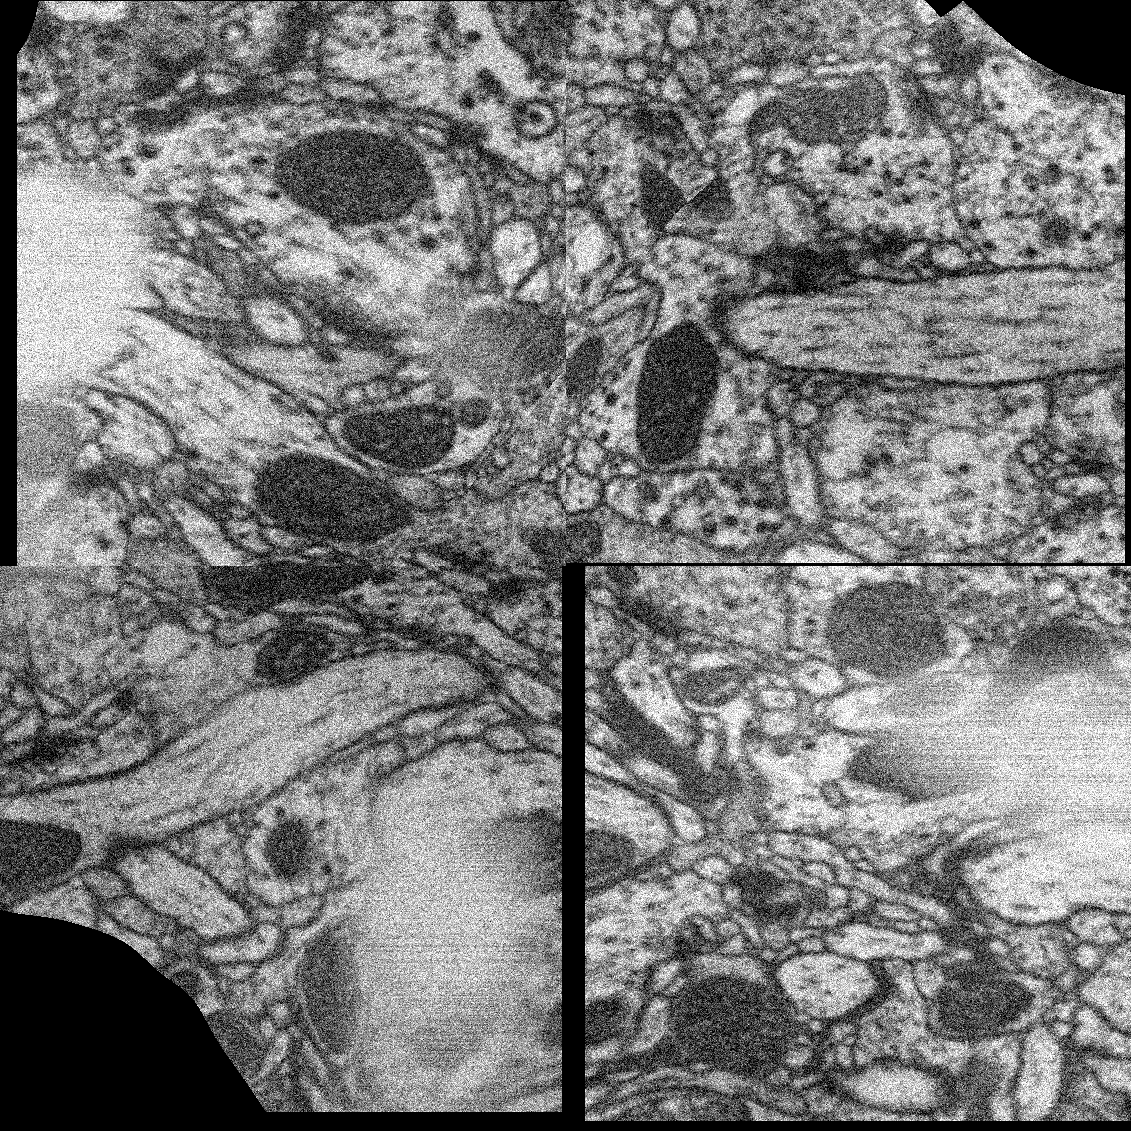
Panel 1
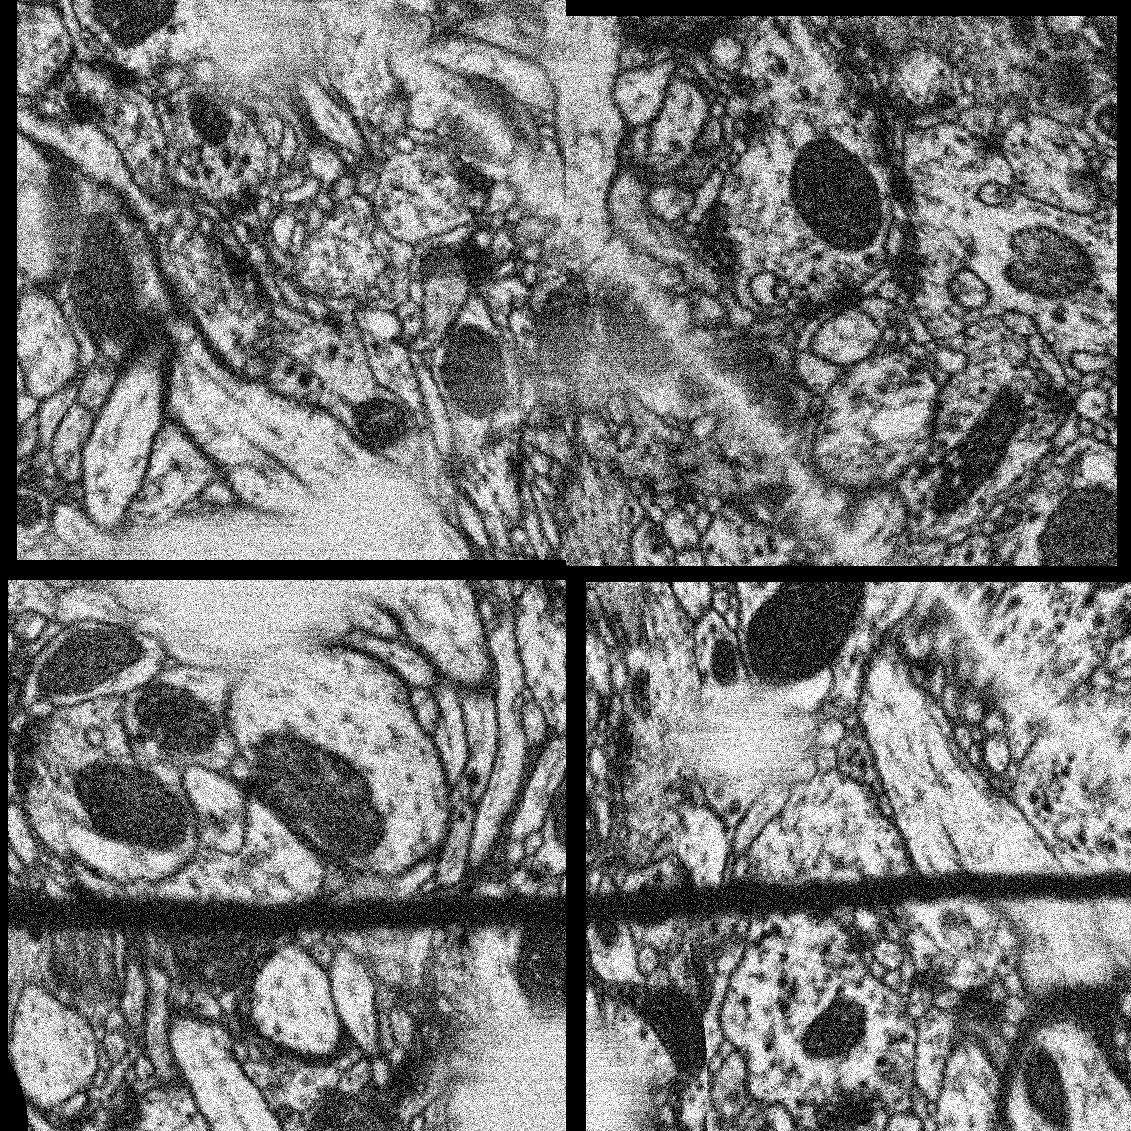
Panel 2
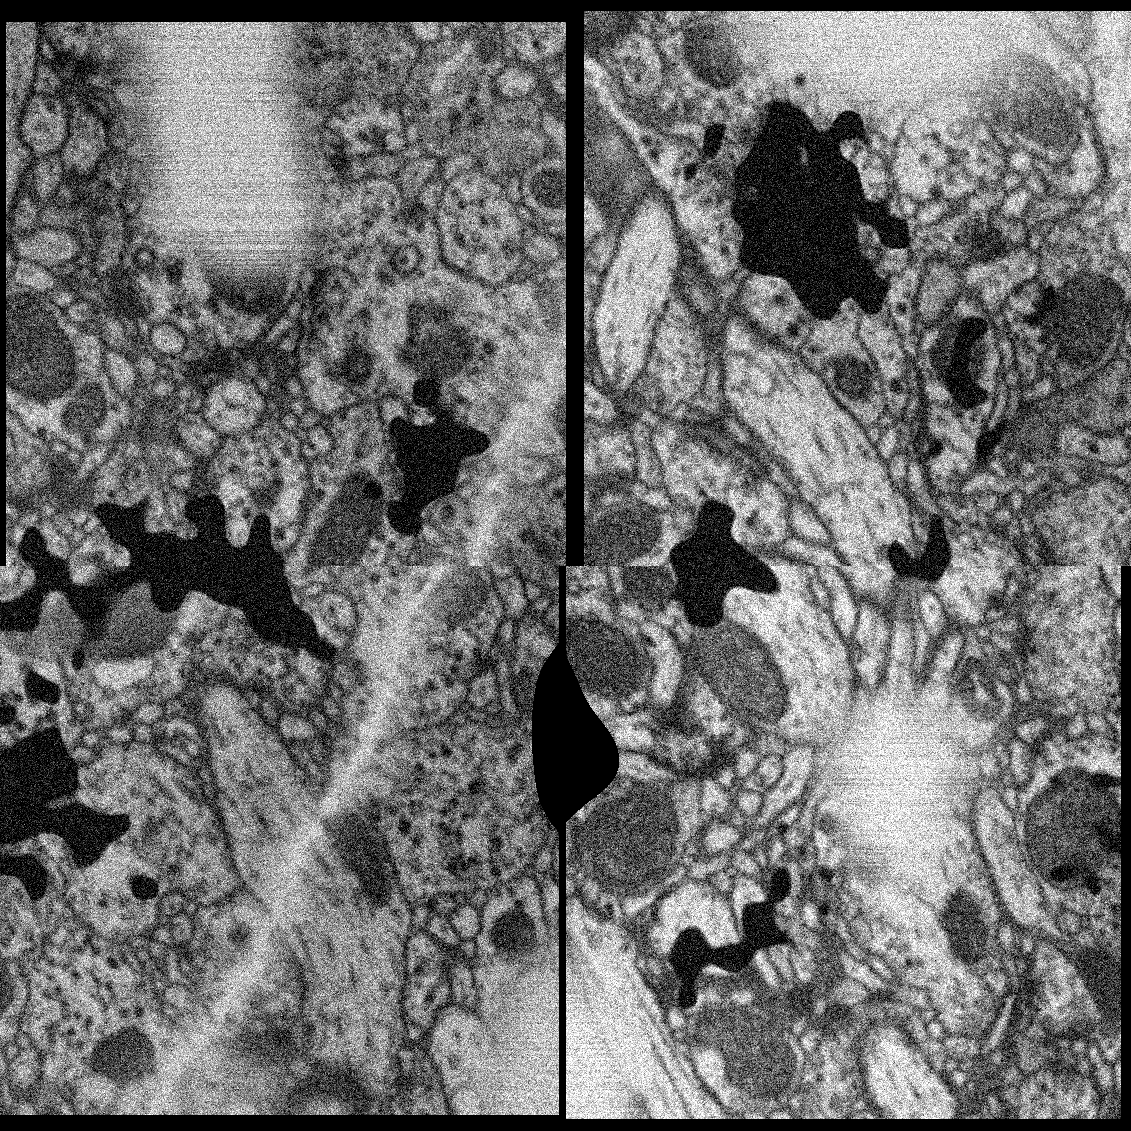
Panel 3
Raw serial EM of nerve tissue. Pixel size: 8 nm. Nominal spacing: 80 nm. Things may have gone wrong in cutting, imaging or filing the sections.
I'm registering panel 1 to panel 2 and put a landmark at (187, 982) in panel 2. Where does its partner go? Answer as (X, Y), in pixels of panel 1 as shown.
(766, 1052)

